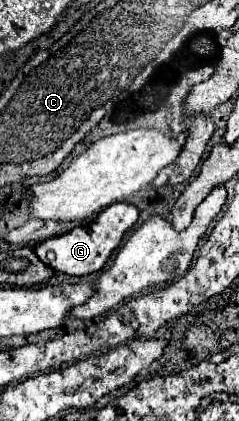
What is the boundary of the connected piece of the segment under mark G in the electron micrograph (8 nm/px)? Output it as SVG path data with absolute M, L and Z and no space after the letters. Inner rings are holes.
M116 202L108 208L104 208L88 226L78 226L78 228L72 228L70 232L62 234L62 236L48 238L48 240L36 244L34 252L54 272L62 272L62 274L70 274L70 276L86 276L86 274L98 272L108 262L112 250L120 244L122 236L126 234L128 228L134 226L136 220L138 220L138 208L136 206L126 204L126 202ZM48 250L52 250L56 254L56 258L52 262L46 258Z

